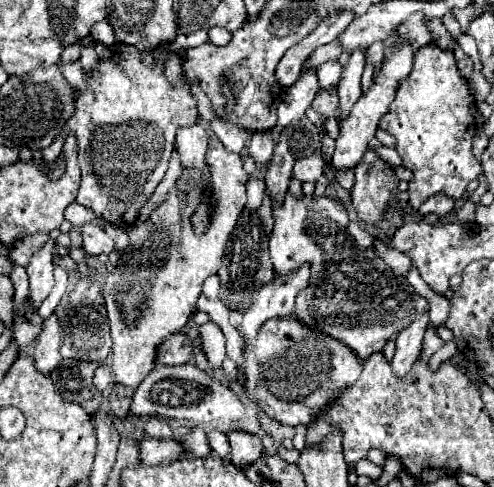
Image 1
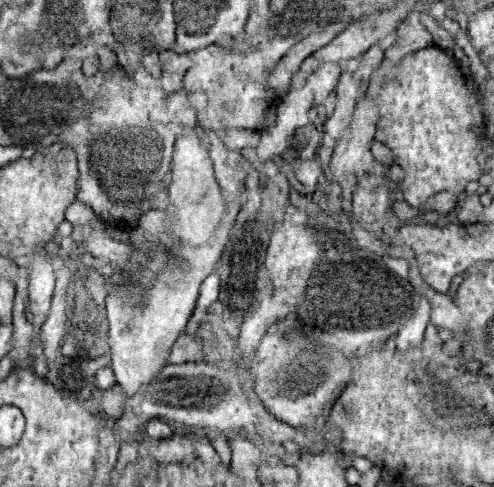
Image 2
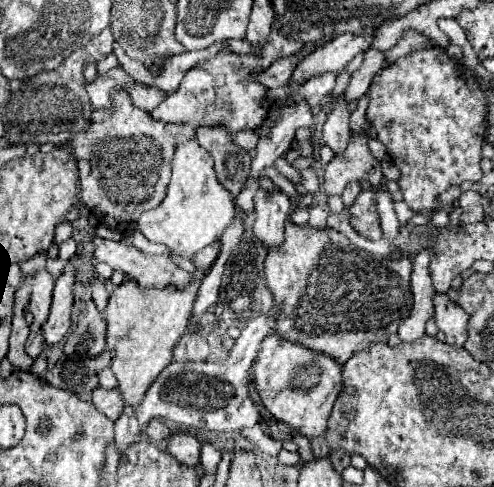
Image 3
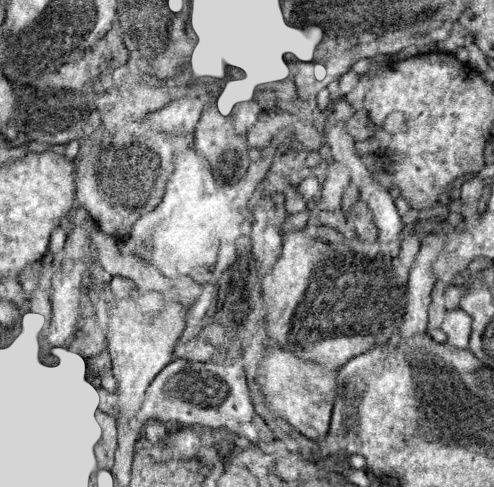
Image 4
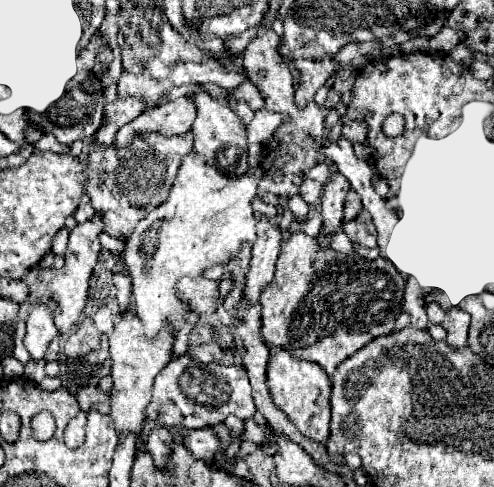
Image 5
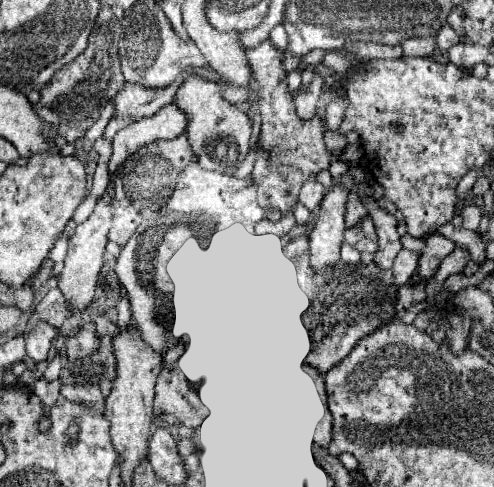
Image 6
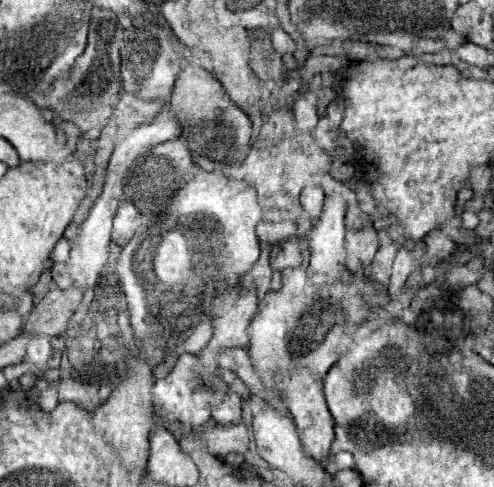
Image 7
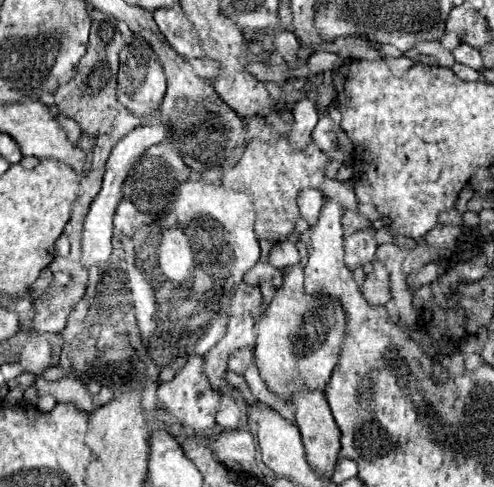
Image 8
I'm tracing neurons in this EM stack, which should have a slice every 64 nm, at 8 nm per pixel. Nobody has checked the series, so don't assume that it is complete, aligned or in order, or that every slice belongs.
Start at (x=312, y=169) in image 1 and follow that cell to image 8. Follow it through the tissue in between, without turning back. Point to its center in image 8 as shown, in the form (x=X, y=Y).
(x=311, y=203)

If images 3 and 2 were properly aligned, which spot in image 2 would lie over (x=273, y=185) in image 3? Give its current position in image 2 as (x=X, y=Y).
(x=273, y=185)

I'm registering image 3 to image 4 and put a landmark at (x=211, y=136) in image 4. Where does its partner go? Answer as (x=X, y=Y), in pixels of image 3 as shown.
(x=211, y=133)

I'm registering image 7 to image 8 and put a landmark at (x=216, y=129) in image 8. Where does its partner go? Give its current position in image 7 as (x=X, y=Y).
(x=224, y=126)

